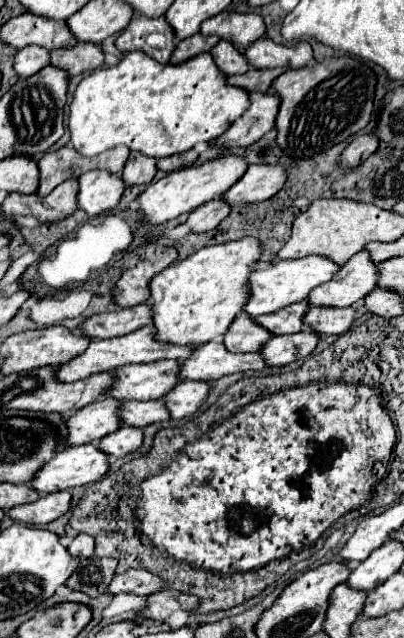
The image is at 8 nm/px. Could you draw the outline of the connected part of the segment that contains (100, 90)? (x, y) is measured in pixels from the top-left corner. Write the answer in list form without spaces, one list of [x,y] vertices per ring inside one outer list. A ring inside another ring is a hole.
[[[128,52],[116,66],[102,70],[98,68],[78,84],[68,118],[70,144],[78,154],[88,158],[116,146],[128,146],[130,150],[150,158],[166,158],[172,154],[182,154],[194,148],[198,142],[210,142],[218,138],[238,116],[244,114],[248,100],[248,92],[226,84],[224,74],[216,68],[210,54],[190,58],[180,66],[164,66],[142,52]]]

